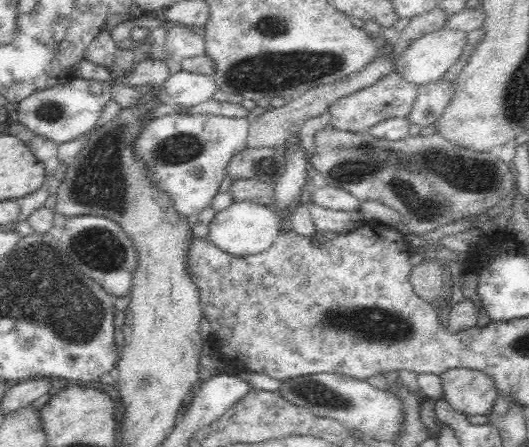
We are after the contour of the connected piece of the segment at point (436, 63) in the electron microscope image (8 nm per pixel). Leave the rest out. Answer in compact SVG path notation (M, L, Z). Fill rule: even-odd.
M444 26L441 29L431 31L407 47L405 55L396 61L395 71L405 81L417 86L442 79L447 69L459 61L463 48L467 45L466 41L467 33L458 29L447 29Z

